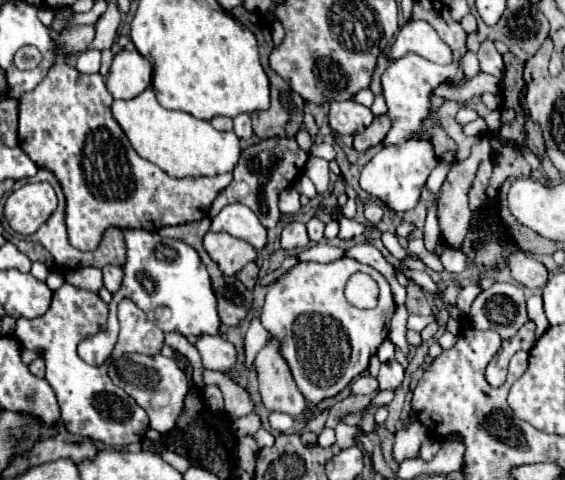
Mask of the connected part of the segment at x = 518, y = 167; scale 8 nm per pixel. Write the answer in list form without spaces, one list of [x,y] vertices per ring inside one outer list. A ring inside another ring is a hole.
[[[489,132],[491,136],[491,146],[493,146],[493,160],[495,160],[495,170],[491,176],[491,186],[487,188],[487,194],[491,198],[497,196],[501,184],[509,178],[509,176],[529,176],[531,174],[531,166],[527,164],[527,160],[523,158],[521,150],[507,146],[497,132]]]

